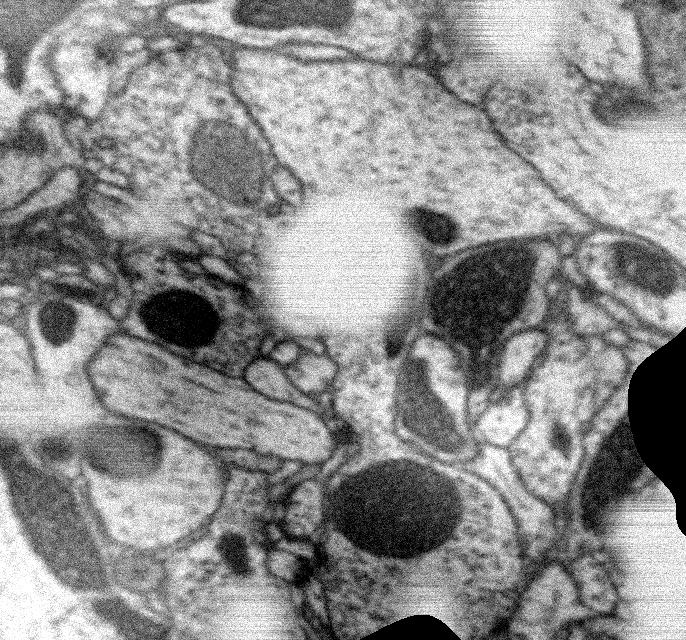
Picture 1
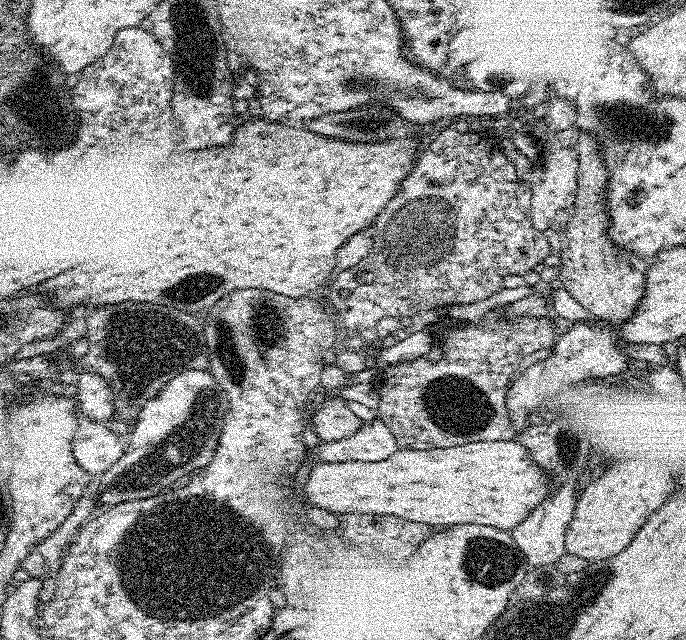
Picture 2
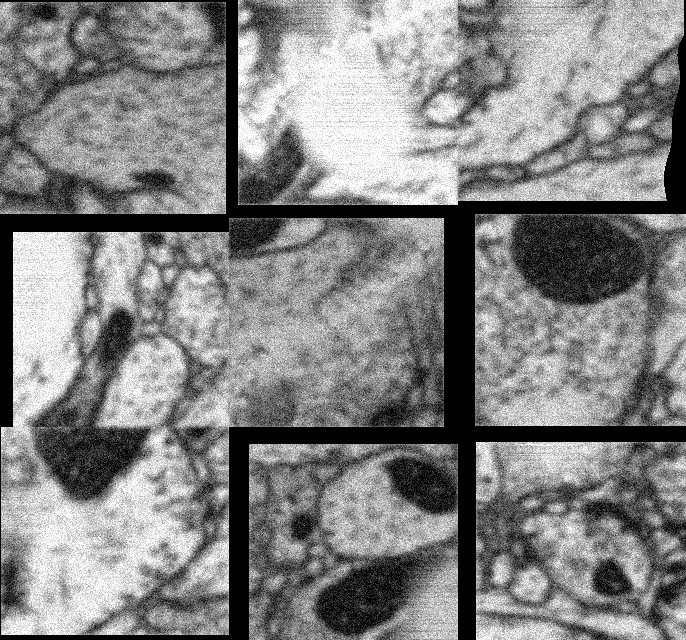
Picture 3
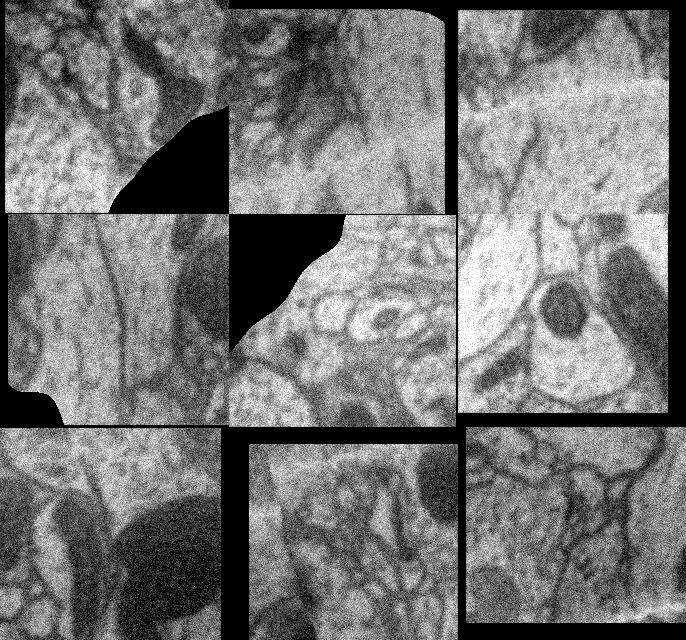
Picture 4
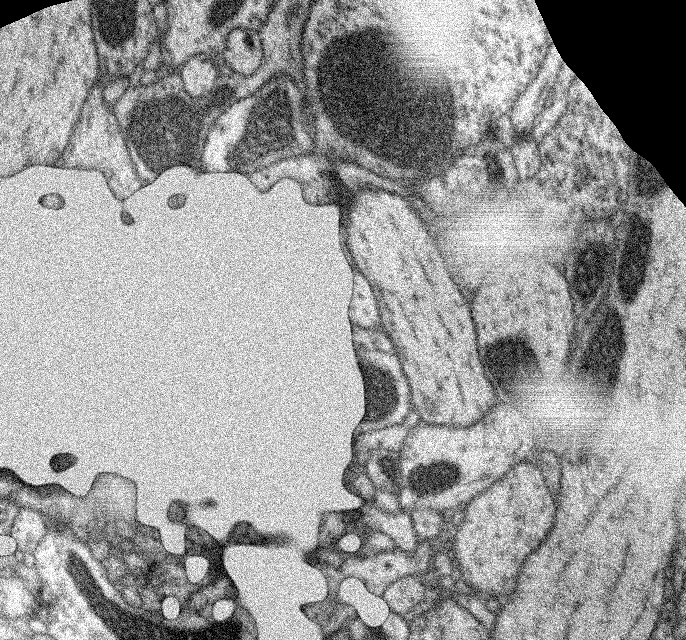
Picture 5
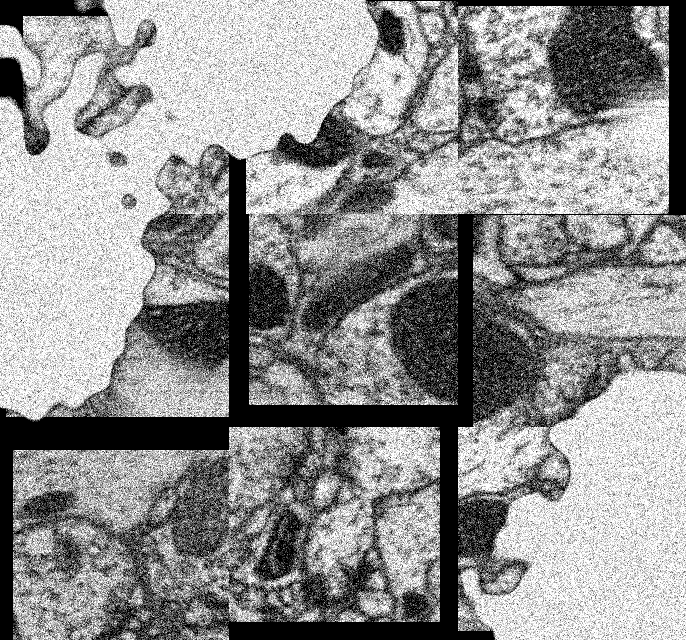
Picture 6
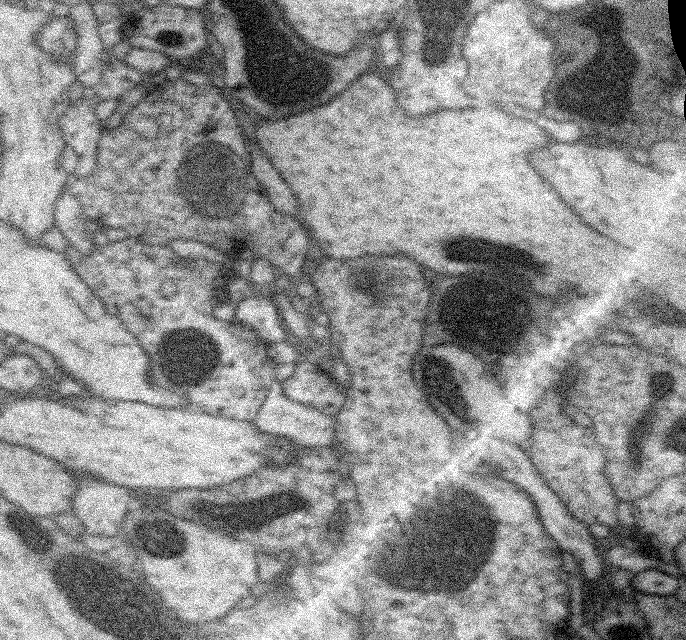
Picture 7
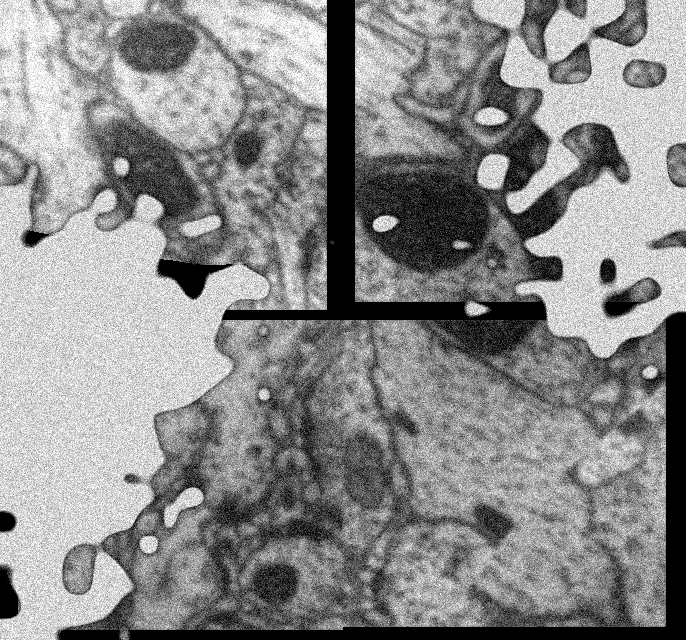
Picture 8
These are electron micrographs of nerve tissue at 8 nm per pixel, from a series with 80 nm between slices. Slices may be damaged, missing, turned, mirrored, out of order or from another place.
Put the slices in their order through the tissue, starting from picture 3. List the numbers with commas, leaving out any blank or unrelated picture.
3, 8, 6, 5, 1, 2, 4, 7

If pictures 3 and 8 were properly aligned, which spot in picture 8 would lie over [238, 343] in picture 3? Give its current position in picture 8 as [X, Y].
[422, 425]

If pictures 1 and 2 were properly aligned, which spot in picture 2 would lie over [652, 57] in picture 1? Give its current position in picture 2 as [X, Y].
[7, 35]

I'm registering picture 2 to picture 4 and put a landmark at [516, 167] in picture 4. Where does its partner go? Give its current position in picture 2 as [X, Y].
[198, 148]

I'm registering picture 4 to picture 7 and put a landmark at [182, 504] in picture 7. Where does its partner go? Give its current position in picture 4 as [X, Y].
[530, 316]

